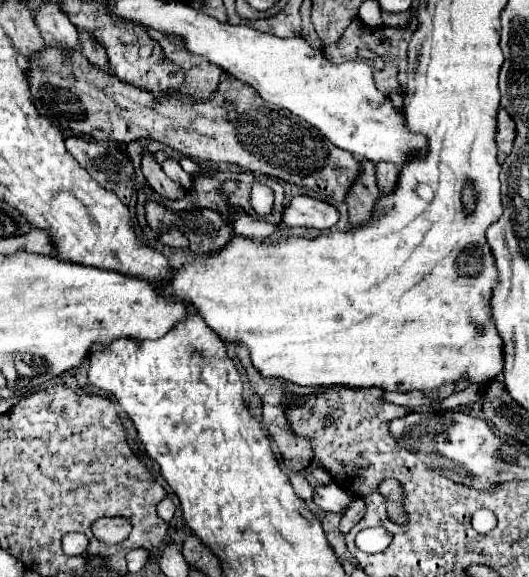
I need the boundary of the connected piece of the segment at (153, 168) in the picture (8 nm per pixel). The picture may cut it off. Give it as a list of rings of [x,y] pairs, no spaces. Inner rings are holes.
[[[146,152],[142,156],[142,174],[148,182],[148,186],[152,190],[156,190],[162,198],[168,198],[168,200],[178,200],[178,198],[184,198],[186,196],[186,190],[180,186],[180,184],[174,184],[160,168],[160,164],[152,158],[150,152]]]

